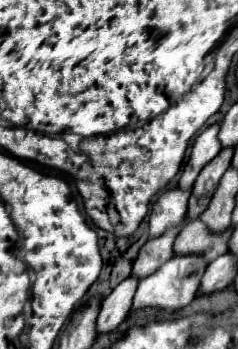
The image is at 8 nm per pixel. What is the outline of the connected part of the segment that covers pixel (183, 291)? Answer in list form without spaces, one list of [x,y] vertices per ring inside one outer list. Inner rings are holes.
[[[174,254],[174,258],[164,262],[152,276],[146,276],[140,280],[132,308],[152,306],[152,308],[174,310],[190,304],[198,294],[198,286],[206,268],[208,268],[208,262],[200,254]]]

